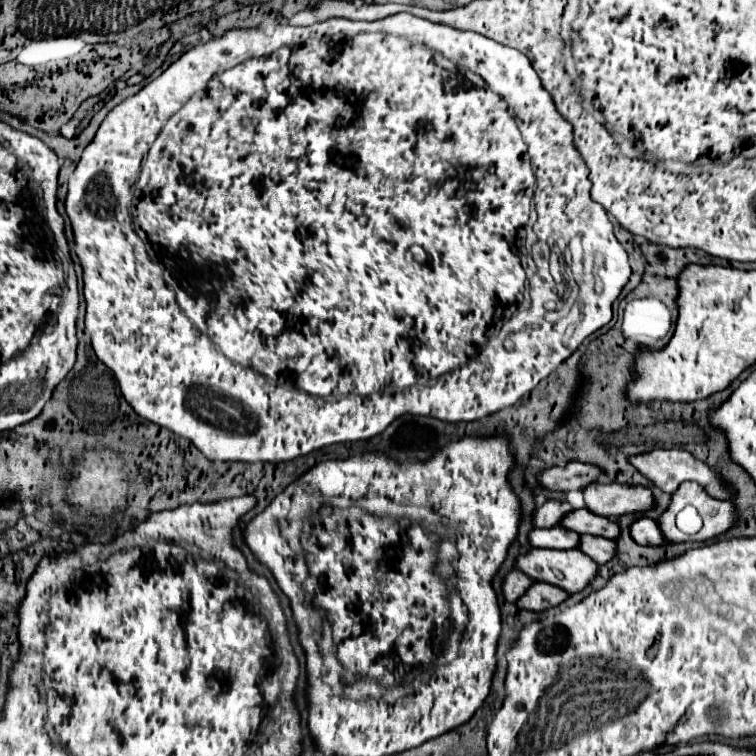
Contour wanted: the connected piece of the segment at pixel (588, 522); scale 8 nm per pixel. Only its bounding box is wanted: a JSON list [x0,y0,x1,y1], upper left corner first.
[561,508,619,540]

